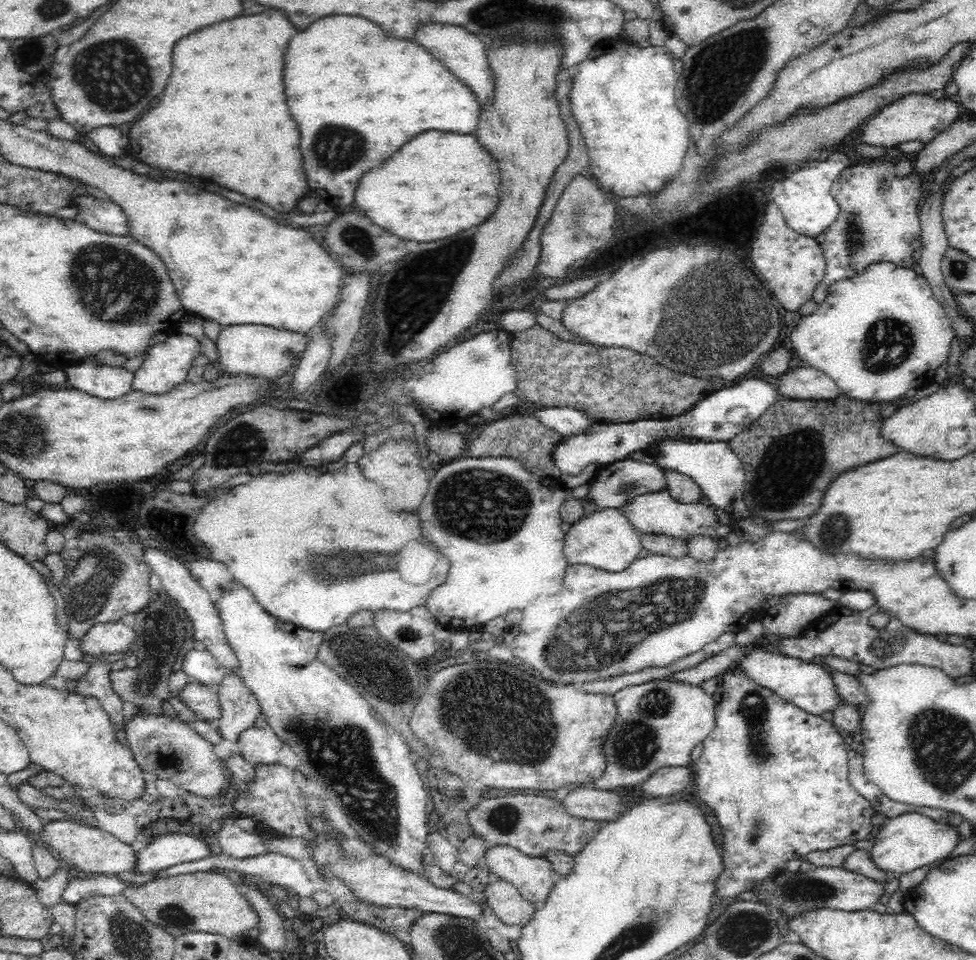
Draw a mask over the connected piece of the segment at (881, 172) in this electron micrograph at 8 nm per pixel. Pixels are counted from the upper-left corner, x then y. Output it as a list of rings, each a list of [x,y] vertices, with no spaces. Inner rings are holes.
[[[884,159],[872,160],[866,164],[852,163],[834,179],[831,194],[838,203],[839,212],[836,220],[824,230],[826,240],[820,244],[825,260],[825,275],[814,291],[813,299],[816,302],[820,303],[827,297],[829,288],[835,282],[858,275],[875,262],[893,262],[907,269],[916,268],[912,254],[921,246],[919,206],[926,196],[925,184],[921,181],[921,175],[914,171],[899,177],[895,173],[895,166]]]

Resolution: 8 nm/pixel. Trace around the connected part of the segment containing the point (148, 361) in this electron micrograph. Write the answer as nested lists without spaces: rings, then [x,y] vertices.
[[[176,332],[164,342],[158,342],[158,344],[152,345],[147,350],[141,368],[135,372],[132,383],[133,390],[151,395],[161,395],[172,390],[179,383],[187,380],[192,363],[198,355],[203,355],[203,350],[201,350],[201,344],[198,340],[189,334]]]

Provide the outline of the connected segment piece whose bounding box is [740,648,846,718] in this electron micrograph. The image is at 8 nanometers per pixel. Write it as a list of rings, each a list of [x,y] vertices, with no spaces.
[[[753,648],[746,656],[742,657],[740,670],[744,670],[743,676],[772,690],[787,703],[794,703],[801,710],[817,715],[819,718],[822,718],[826,712],[834,715],[838,707],[842,703],[846,703],[836,689],[831,670],[816,661],[809,663],[801,658],[770,654],[761,648]]]

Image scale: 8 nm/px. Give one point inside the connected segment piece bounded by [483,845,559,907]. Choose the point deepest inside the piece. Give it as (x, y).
(533, 877)

